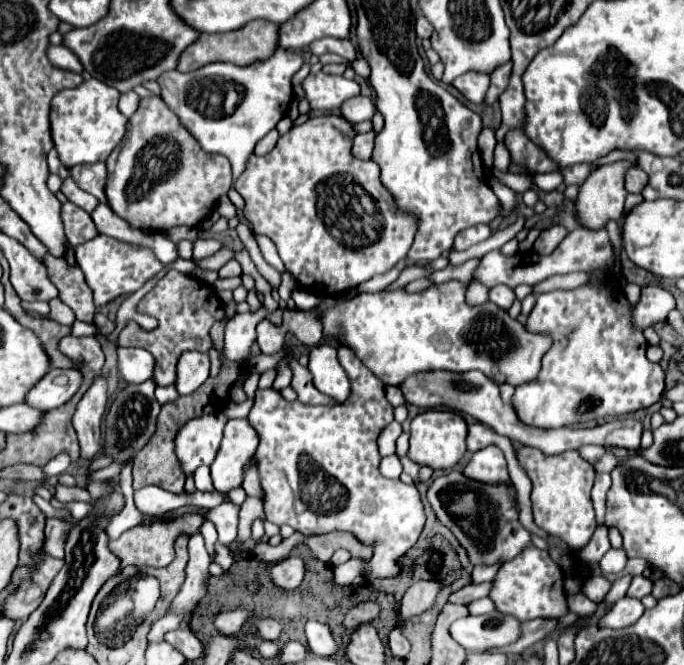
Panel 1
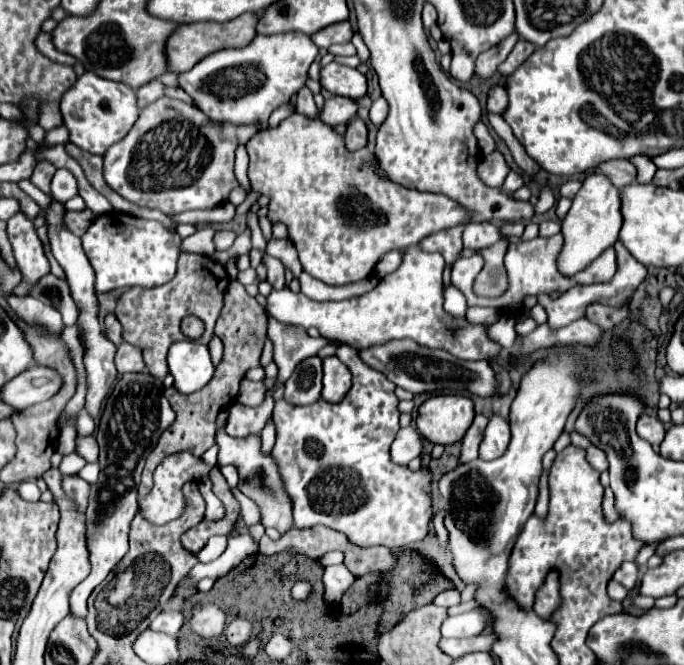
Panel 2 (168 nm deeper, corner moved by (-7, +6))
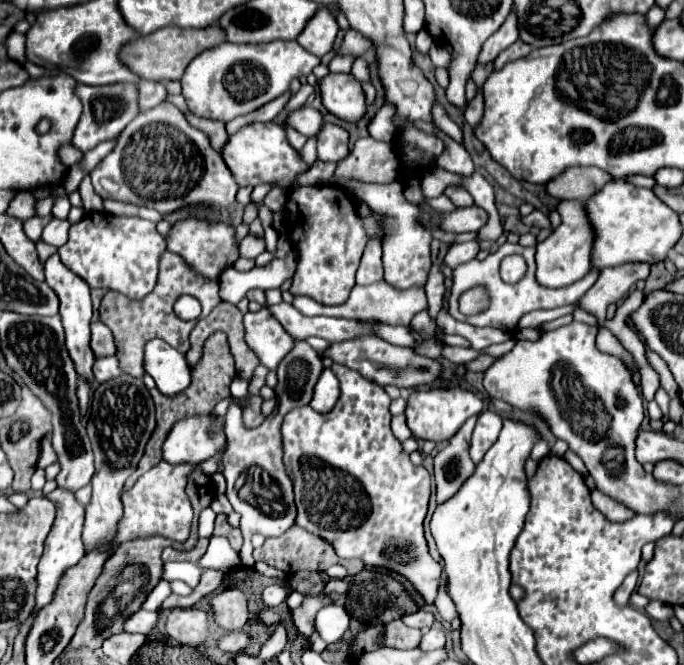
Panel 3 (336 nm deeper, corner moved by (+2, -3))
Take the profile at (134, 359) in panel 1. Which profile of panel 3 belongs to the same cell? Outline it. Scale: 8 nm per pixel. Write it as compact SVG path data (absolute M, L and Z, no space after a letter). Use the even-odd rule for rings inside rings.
M116 356L96 358L96 362L94 362L94 366L92 366L92 372L94 372L94 380L96 380L96 382L106 382L106 380L122 374L120 368L118 368Z

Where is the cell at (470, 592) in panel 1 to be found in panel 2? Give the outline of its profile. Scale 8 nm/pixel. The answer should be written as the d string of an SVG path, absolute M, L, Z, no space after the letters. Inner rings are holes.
M447 589L447 591L439 593L433 603L443 605L443 607L453 607L453 605L457 605L459 601L461 601L461 593L459 593L457 589Z

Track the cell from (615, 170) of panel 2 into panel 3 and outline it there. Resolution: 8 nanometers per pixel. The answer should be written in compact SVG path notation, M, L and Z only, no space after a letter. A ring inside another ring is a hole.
M566 168L560 176L546 184L546 192L558 200L582 200L586 202L602 184L610 182L600 168Z

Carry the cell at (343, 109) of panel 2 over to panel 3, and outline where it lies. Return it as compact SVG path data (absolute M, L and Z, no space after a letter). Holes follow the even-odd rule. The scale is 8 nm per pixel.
M304 106L300 110L294 110L286 116L284 126L294 128L296 132L304 134L306 138L314 136L318 132L318 128L322 128L322 114L310 106Z

